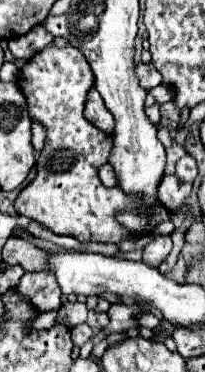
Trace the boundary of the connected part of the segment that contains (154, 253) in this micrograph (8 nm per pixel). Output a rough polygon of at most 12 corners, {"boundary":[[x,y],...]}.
{"boundary":[[155,235],[143,249],[143,263],[159,267],[171,251],[169,235]]}

